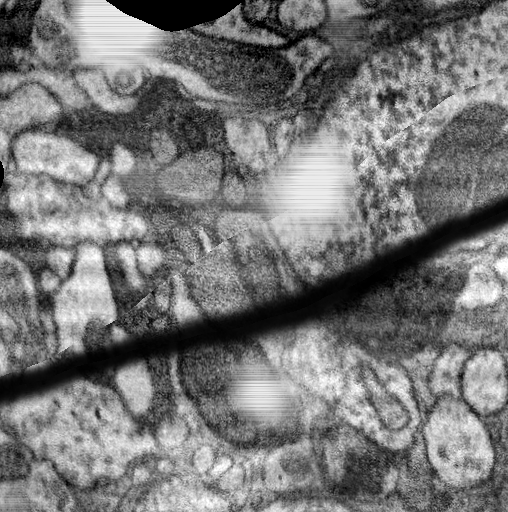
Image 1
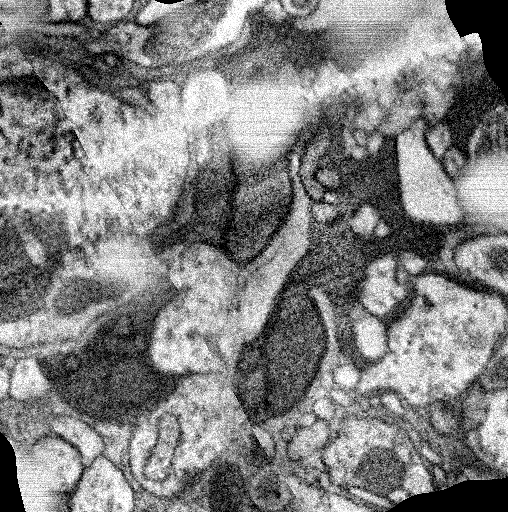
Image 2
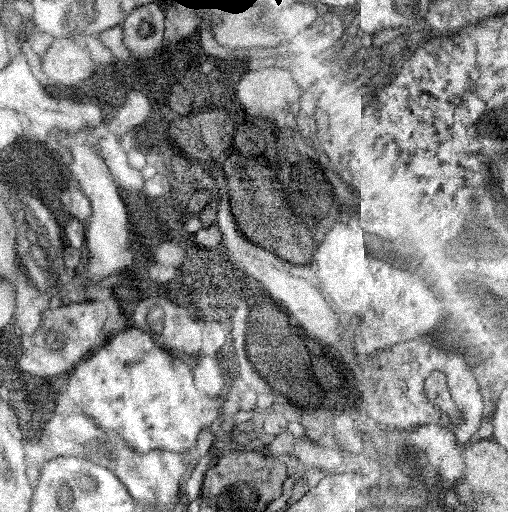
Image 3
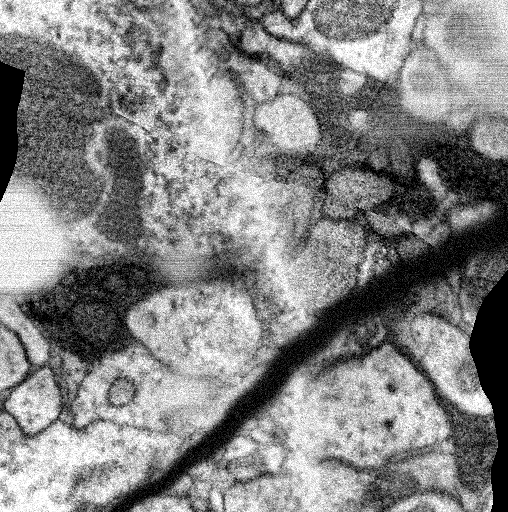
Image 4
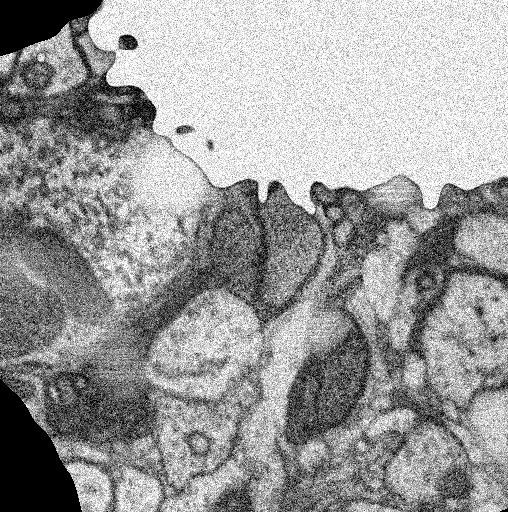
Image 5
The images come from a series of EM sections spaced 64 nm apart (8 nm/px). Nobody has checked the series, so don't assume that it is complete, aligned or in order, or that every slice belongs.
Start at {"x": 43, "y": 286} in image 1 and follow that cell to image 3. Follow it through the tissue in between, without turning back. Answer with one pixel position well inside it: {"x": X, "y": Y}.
{"x": 74, "y": 233}

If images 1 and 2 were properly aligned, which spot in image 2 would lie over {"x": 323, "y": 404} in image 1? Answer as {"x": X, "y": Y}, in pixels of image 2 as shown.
{"x": 219, "y": 450}

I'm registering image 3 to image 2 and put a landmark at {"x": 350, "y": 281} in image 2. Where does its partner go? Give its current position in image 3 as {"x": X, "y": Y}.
{"x": 208, "y": 311}

